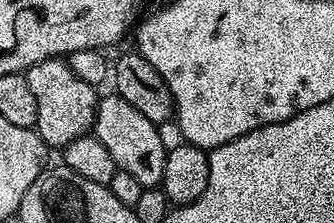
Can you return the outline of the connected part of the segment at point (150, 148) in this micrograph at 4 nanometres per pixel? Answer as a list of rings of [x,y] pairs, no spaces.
[[[110,93],[95,104],[95,126],[93,133],[109,149],[116,168],[125,173],[133,173],[143,188],[158,188],[163,181],[165,161],[167,160],[168,144],[163,144],[160,128],[149,121],[140,110],[129,105],[116,93]]]

